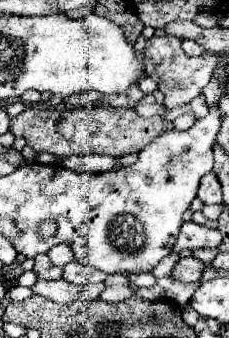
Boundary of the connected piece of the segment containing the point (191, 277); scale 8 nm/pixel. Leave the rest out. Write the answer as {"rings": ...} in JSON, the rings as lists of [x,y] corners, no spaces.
{"rings":[[[188,256],[188,258],[178,260],[178,264],[172,268],[170,276],[174,280],[178,280],[178,282],[188,284],[188,282],[198,282],[200,276],[202,276],[202,270],[204,270],[204,264],[200,260],[196,260],[196,258]]]}

